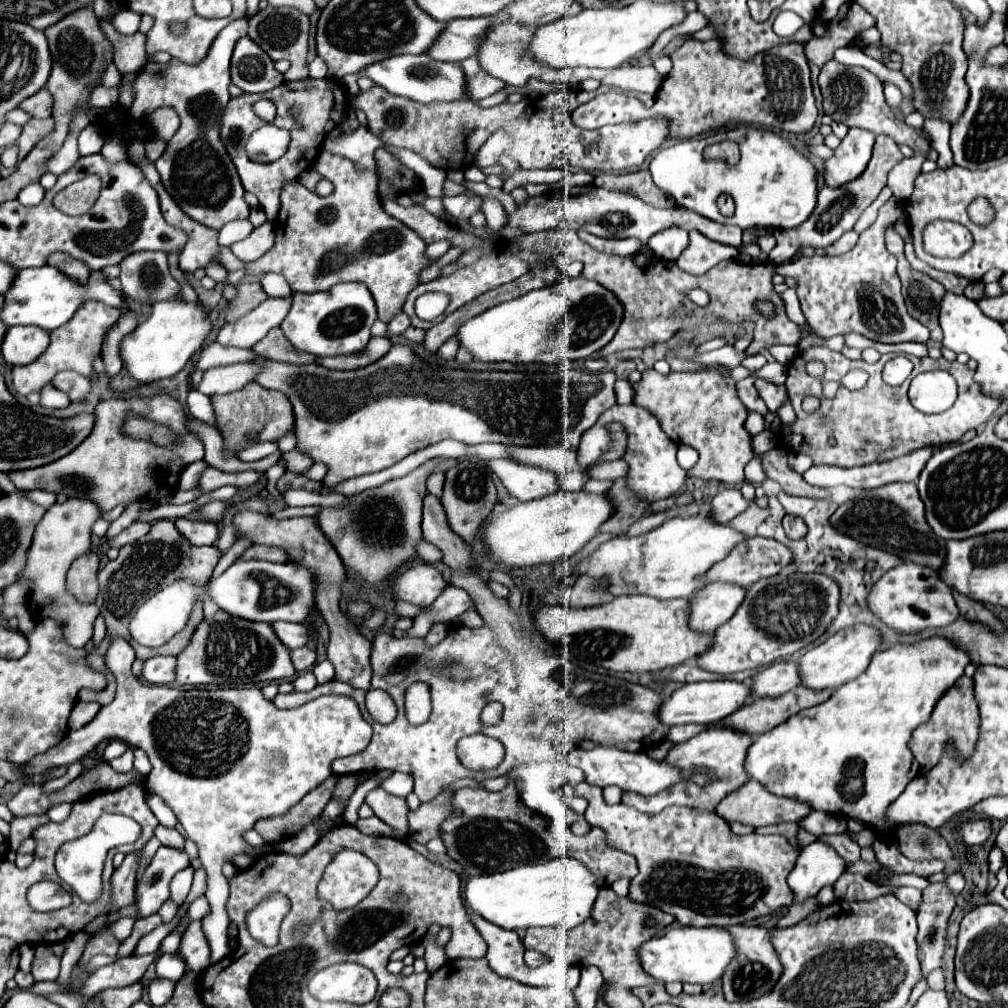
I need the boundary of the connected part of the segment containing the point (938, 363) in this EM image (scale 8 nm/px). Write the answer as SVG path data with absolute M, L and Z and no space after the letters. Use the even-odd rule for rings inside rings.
M811 348L797 356L789 370L787 370L787 390L789 398L793 402L793 408L797 412L797 422L793 426L781 426L779 438L787 442L787 446L793 452L803 452L813 458L813 464L831 464L839 468L853 468L853 466L865 466L871 462L885 462L899 458L907 452L925 448L925 446L935 446L939 442L947 440L959 440L967 430L979 428L989 420L989 416L1001 406L1003 398L989 398L989 394L983 394L979 390L979 384L973 380L973 372L965 364L947 362L945 358L931 360L925 358L925 370L935 370L943 368L951 372L957 378L959 384L959 398L957 402L941 412L941 414L923 414L915 410L909 404L907 398L907 388L909 386L889 386L881 380L881 368L883 360L877 364L865 364L863 360L847 360L841 352L833 352L827 348ZM809 360L819 360L825 364L825 374L823 378L813 378L807 374L805 364ZM853 368L863 368L869 372L869 382L861 390L847 390L845 386L839 386L835 398L827 400L821 392L823 382L839 382L849 370ZM807 394L815 394L821 398L821 408L815 414L807 414L801 408L801 402ZM833 432L837 444L827 444L829 434Z

